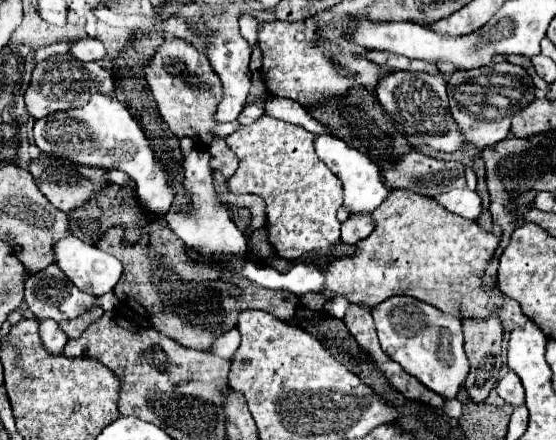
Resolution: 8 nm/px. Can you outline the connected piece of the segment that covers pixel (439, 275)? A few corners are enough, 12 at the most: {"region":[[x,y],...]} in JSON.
{"region":[[390,191],[322,291],[374,307],[410,295],[458,319],[528,321],[484,289],[500,237],[436,199]]}

